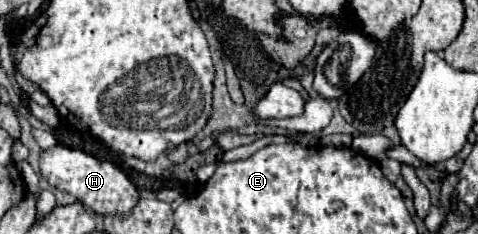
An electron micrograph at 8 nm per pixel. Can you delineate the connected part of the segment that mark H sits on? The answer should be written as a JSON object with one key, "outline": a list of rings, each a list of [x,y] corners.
{"outline":[[[54,146],[44,150],[40,154],[40,174],[50,186],[72,194],[78,202],[102,216],[126,218],[126,214],[130,214],[130,210],[134,210],[140,200],[138,188],[114,162],[98,160],[96,156],[86,154],[82,150],[72,150],[66,146]]]}

